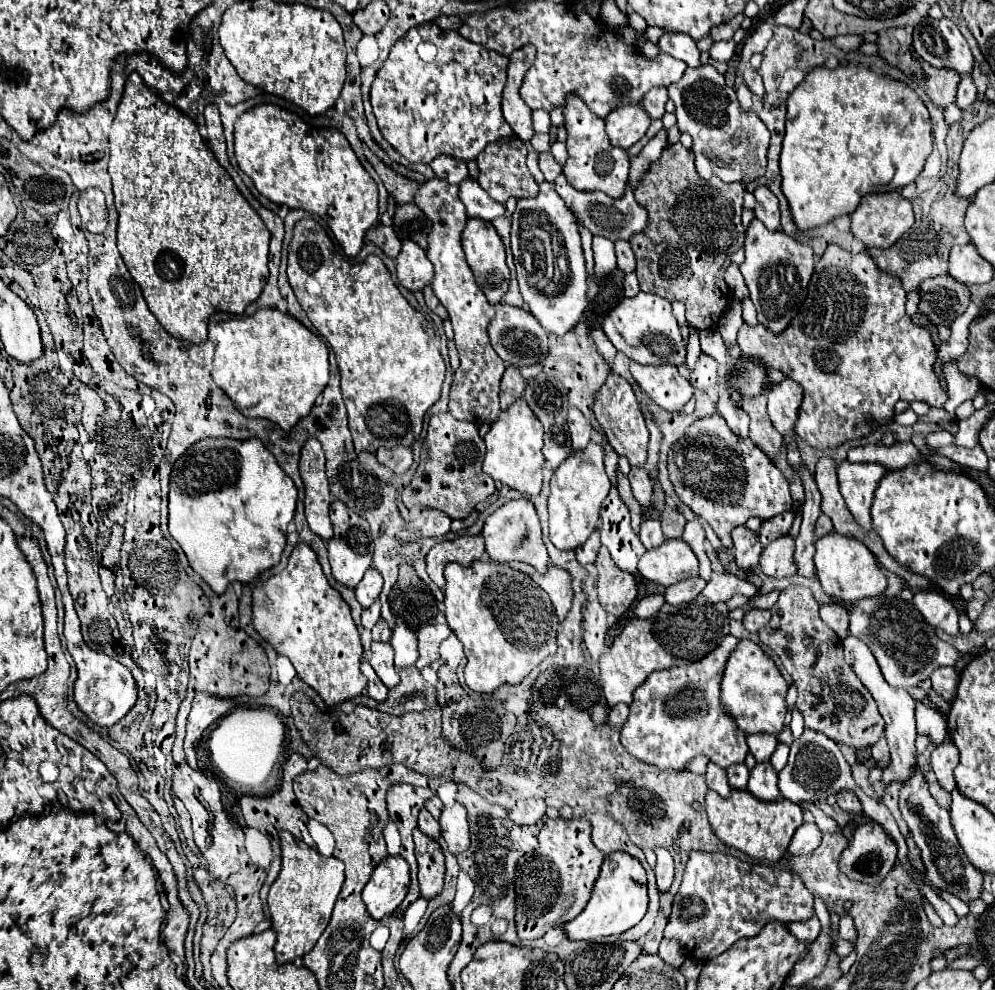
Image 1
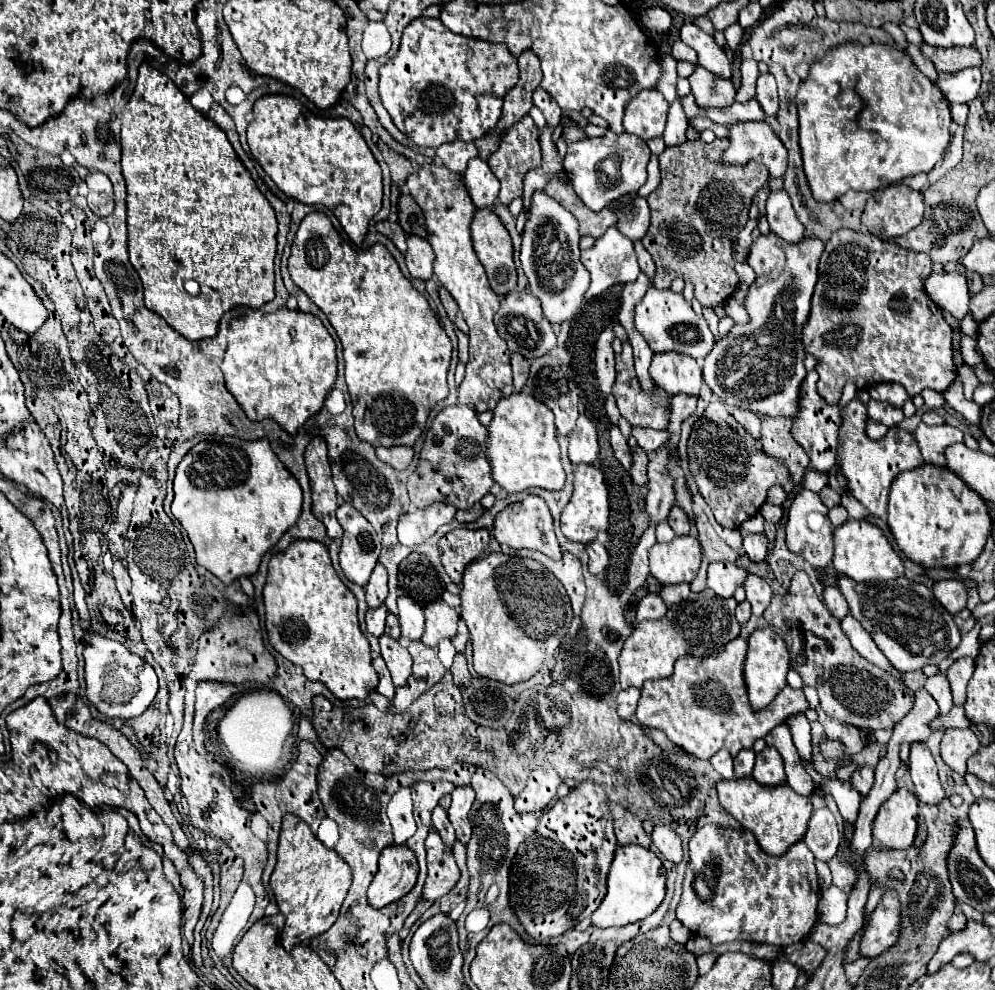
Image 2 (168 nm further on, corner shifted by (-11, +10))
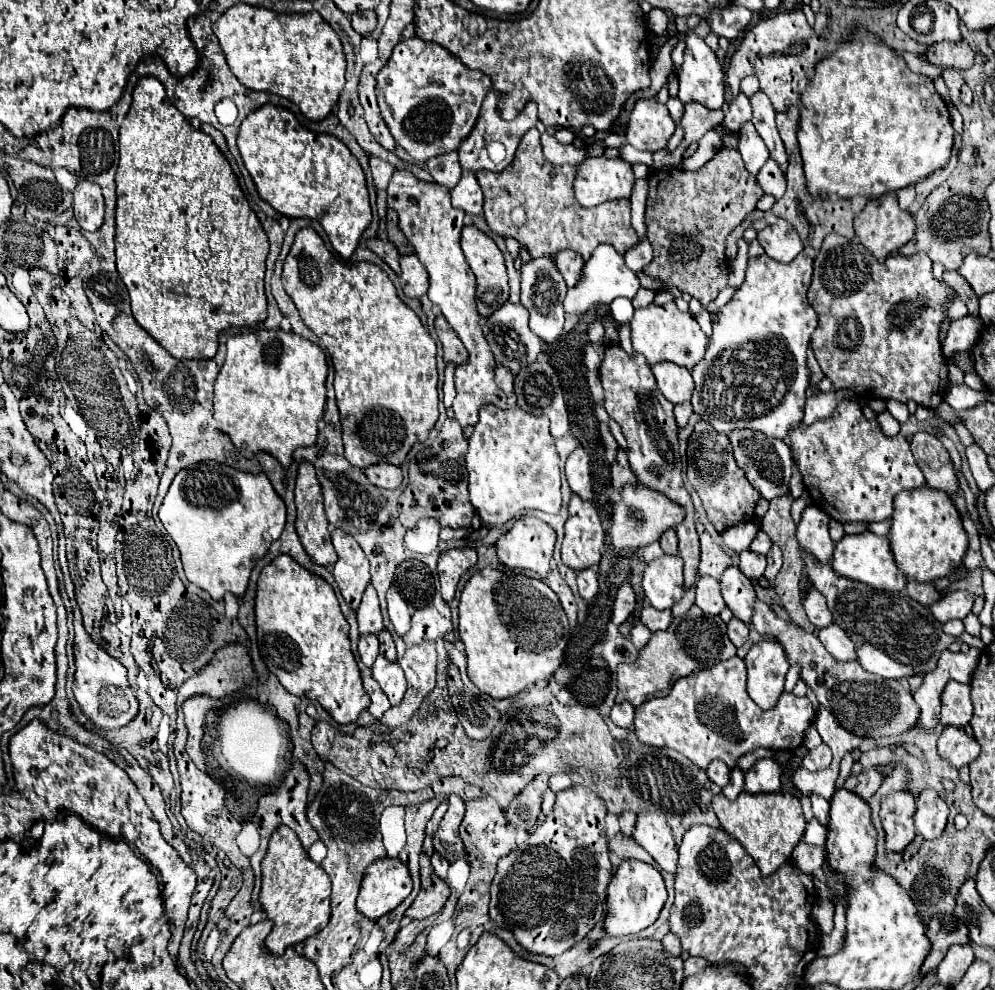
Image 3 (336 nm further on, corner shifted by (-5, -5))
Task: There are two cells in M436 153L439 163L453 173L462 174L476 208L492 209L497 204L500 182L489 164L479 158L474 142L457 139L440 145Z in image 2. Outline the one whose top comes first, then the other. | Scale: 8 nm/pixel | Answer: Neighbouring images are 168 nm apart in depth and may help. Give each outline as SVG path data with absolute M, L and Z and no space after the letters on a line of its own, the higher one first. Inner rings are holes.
M451 141L440 145L436 150L436 159L453 173L464 173L469 160L478 157L478 149L474 142Z
M479 156L469 160L462 177L476 208L492 209L497 204L500 182L486 161Z

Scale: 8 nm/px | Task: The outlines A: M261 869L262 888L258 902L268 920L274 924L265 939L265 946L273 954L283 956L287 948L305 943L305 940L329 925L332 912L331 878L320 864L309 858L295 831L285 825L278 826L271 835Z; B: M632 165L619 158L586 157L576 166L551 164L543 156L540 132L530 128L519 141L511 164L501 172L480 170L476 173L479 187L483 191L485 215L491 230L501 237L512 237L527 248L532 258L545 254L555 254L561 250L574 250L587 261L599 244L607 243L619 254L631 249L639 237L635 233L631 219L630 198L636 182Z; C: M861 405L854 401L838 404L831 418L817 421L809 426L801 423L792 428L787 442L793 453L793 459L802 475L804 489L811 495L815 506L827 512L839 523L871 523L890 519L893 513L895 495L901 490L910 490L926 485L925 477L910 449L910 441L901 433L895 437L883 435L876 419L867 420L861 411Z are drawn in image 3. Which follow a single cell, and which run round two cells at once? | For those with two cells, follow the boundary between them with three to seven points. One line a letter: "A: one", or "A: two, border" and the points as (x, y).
A: one
B: two, border (577, 167), (572, 186), (574, 197), (581, 206), (592, 207), (610, 199), (627, 198)
C: one

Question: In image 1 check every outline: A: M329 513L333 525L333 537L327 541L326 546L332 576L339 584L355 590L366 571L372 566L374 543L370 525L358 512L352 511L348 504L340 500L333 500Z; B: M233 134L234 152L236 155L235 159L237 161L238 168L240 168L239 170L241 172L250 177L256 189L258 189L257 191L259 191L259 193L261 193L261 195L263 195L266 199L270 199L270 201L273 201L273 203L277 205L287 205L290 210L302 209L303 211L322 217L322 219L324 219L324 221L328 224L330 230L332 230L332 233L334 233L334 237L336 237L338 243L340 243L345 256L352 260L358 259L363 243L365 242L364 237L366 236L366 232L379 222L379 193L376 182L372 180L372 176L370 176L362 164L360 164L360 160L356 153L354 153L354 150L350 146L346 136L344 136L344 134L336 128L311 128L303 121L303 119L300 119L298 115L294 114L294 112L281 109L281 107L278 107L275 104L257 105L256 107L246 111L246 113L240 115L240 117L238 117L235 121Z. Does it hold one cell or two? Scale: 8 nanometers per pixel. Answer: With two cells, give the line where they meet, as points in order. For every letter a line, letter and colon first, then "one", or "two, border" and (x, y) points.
A: one
B: one

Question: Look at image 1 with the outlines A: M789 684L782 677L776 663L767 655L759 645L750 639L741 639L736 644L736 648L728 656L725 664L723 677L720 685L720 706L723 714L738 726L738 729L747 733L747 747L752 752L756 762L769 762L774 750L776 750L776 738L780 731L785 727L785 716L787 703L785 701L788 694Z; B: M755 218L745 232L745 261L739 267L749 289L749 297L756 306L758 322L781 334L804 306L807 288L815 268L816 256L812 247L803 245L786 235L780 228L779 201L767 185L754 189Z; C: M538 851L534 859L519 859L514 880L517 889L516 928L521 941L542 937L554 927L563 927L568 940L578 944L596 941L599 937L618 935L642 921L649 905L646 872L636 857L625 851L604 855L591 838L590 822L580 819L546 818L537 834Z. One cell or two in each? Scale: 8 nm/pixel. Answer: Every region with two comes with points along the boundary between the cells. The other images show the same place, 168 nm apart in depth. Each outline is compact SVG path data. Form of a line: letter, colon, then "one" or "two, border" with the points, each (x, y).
A: two, border (747, 734), (760, 731), (775, 734)
B: two, border (755, 218), (772, 230), (780, 230)
C: two, border (605, 856), (598, 868), (598, 876), (594, 880), (587, 902), (582, 910), (563, 926)

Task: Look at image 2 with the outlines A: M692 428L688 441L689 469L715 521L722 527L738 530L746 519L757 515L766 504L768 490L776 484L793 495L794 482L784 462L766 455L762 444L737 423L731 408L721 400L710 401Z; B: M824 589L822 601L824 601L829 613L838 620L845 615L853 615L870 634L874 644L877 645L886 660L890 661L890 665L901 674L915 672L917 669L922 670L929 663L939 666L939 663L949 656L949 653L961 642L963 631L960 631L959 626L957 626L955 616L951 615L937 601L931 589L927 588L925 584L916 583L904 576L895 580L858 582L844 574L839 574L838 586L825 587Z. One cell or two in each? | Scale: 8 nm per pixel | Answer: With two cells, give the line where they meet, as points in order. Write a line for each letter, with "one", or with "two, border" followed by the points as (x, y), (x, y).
A: one
B: two, border (838, 586), (838, 591), (848, 606), (849, 613)

